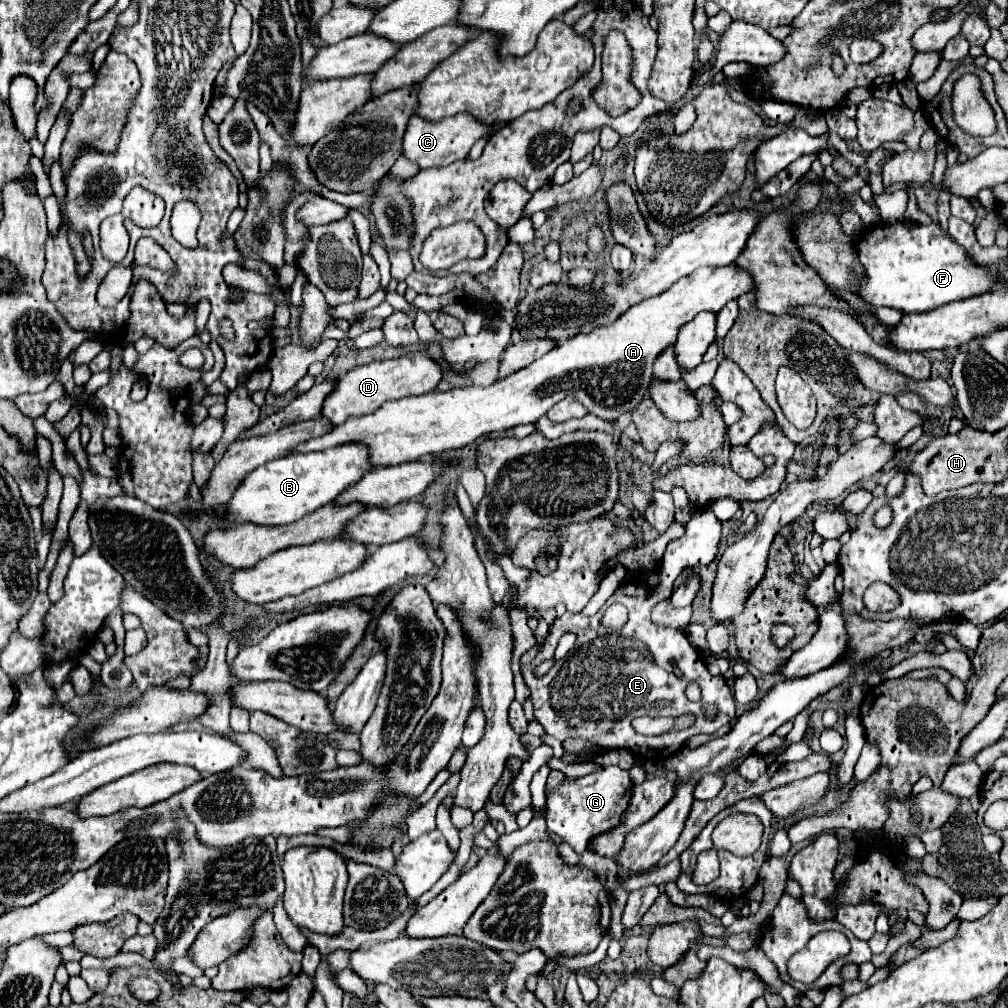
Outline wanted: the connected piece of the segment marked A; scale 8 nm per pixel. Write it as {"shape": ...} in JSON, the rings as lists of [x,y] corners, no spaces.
{"shape":[[[734,264],[722,266],[722,268],[698,268],[690,276],[678,280],[674,286],[670,286],[666,292],[648,298],[636,306],[632,306],[622,318],[618,318],[610,326],[602,326],[592,330],[590,334],[578,334],[570,340],[562,340],[556,344],[548,354],[532,362],[530,366],[510,374],[504,380],[494,382],[488,388],[480,386],[464,386],[464,388],[454,388],[450,392],[428,392],[422,396],[408,396],[400,400],[392,400],[382,404],[372,414],[366,416],[350,416],[340,426],[334,426],[330,434],[320,436],[318,440],[308,440],[306,444],[298,444],[294,452],[320,452],[326,448],[342,446],[348,442],[358,442],[368,446],[370,452],[370,464],[376,466],[396,466],[402,462],[414,462],[428,458],[430,454],[440,454],[444,450],[456,450],[466,444],[472,444],[476,438],[482,434],[494,432],[494,430],[510,430],[518,424],[532,424],[540,416],[544,416],[556,402],[560,402],[564,396],[574,396],[582,388],[582,404],[586,410],[606,422],[616,422],[620,414],[632,412],[646,396],[648,388],[652,384],[652,366],[654,360],[676,342],[678,328],[690,320],[696,318],[700,312],[712,312],[718,314],[726,302],[736,300],[738,296],[746,294],[750,290],[750,274],[736,268]]]}

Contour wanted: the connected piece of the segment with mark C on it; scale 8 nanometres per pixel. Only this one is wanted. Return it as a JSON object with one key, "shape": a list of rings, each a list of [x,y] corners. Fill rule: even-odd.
{"shape":[[[456,114],[446,120],[438,122],[426,122],[418,116],[410,118],[404,138],[402,138],[402,156],[406,156],[410,162],[416,162],[420,170],[426,168],[436,168],[436,166],[446,166],[456,160],[462,160],[468,156],[472,144],[482,138],[492,126],[478,124],[470,114]]]}

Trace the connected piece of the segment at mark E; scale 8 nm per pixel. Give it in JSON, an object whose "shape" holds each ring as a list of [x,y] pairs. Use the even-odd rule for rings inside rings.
{"shape":[[[700,510],[694,512],[690,522],[686,524],[686,536],[674,540],[668,544],[656,574],[658,574],[658,586],[648,588],[636,574],[628,586],[622,586],[614,592],[614,596],[606,602],[606,608],[614,602],[620,602],[628,608],[628,622],[614,630],[602,626],[602,616],[606,610],[600,610],[594,616],[584,614],[572,614],[566,612],[562,616],[556,616],[554,624],[548,630],[548,636],[544,644],[538,648],[538,654],[532,664],[522,666],[524,682],[532,690],[534,700],[534,720],[542,724],[546,734],[566,740],[566,738],[586,738],[606,748],[628,748],[636,752],[640,758],[654,758],[654,760],[666,760],[674,752],[678,752],[690,736],[694,734],[716,734],[718,728],[734,720],[734,696],[730,694],[730,688],[724,684],[724,676],[712,676],[706,668],[706,660],[700,652],[696,652],[684,630],[674,628],[660,628],[652,622],[650,610],[660,600],[666,600],[674,588],[674,580],[680,576],[680,572],[688,566],[706,566],[710,564],[718,554],[718,542],[720,542],[720,530],[722,522],[714,516],[714,512]],[[564,634],[576,634],[576,644],[572,650],[558,660],[550,672],[542,678],[532,676],[532,668],[542,664],[544,660],[550,660],[554,656],[556,644]],[[666,644],[666,646],[662,646]],[[674,666],[680,668],[682,676],[678,678],[674,674]],[[688,680],[696,680],[702,690],[700,702],[690,702],[684,694],[684,688]],[[608,696],[608,698],[598,698]],[[670,700],[666,708],[658,708],[656,702]],[[704,704],[718,704],[720,712],[714,720],[706,720],[702,706]],[[580,710],[592,710],[598,712],[594,720],[582,718]],[[682,714],[694,714],[694,726],[684,730],[672,730],[662,736],[642,736],[636,734],[632,728],[632,718],[638,716],[682,716]]]}

